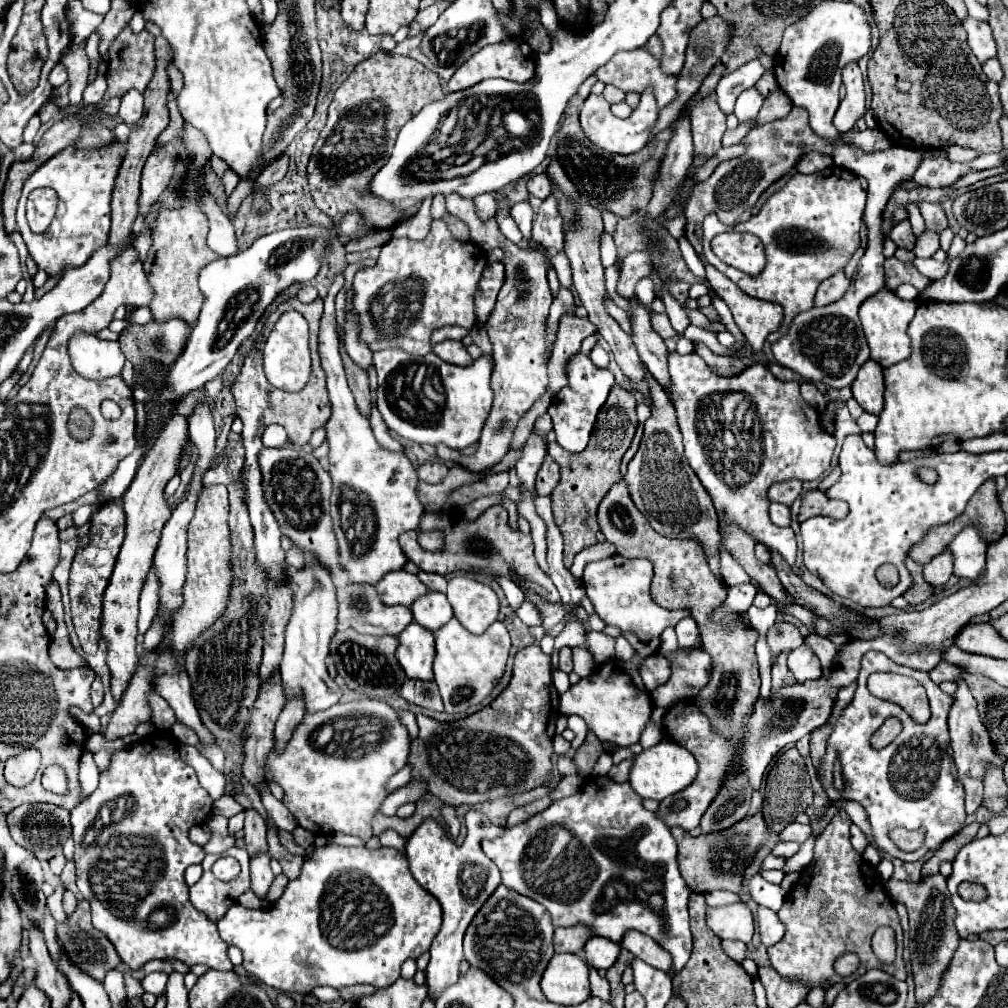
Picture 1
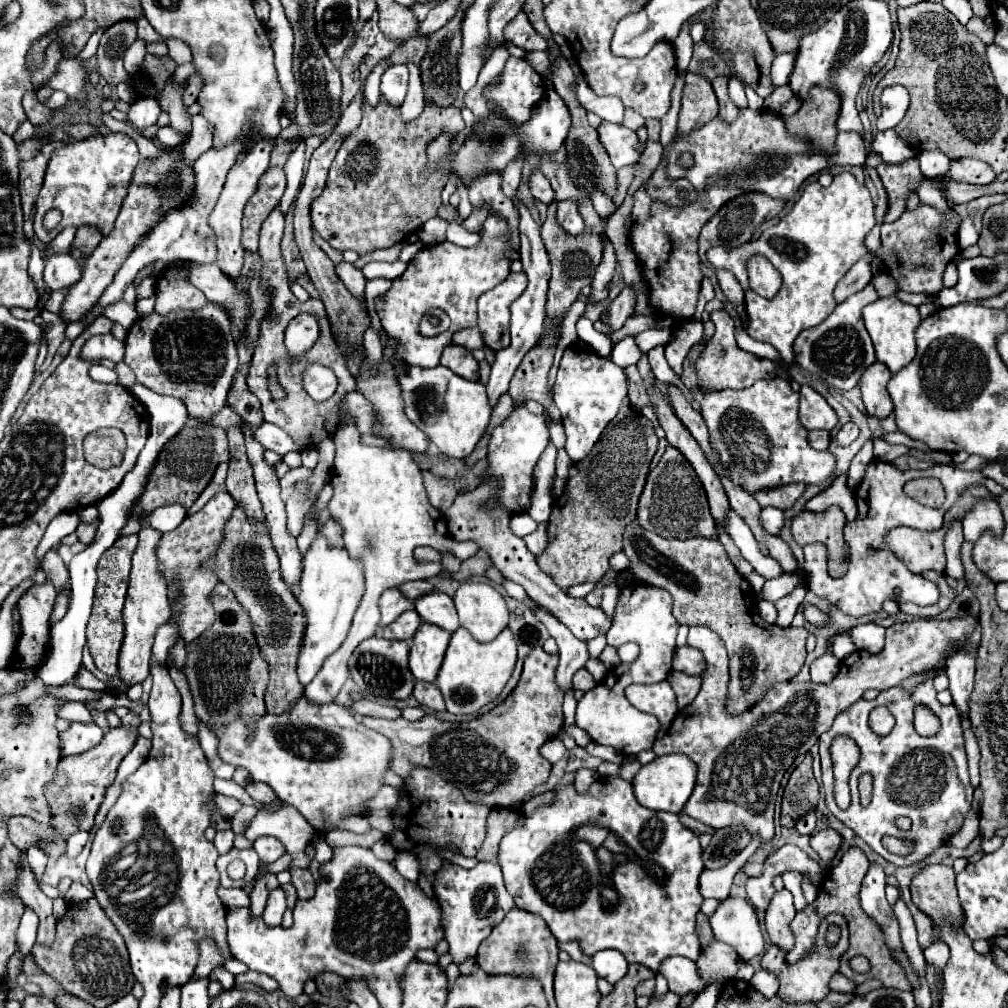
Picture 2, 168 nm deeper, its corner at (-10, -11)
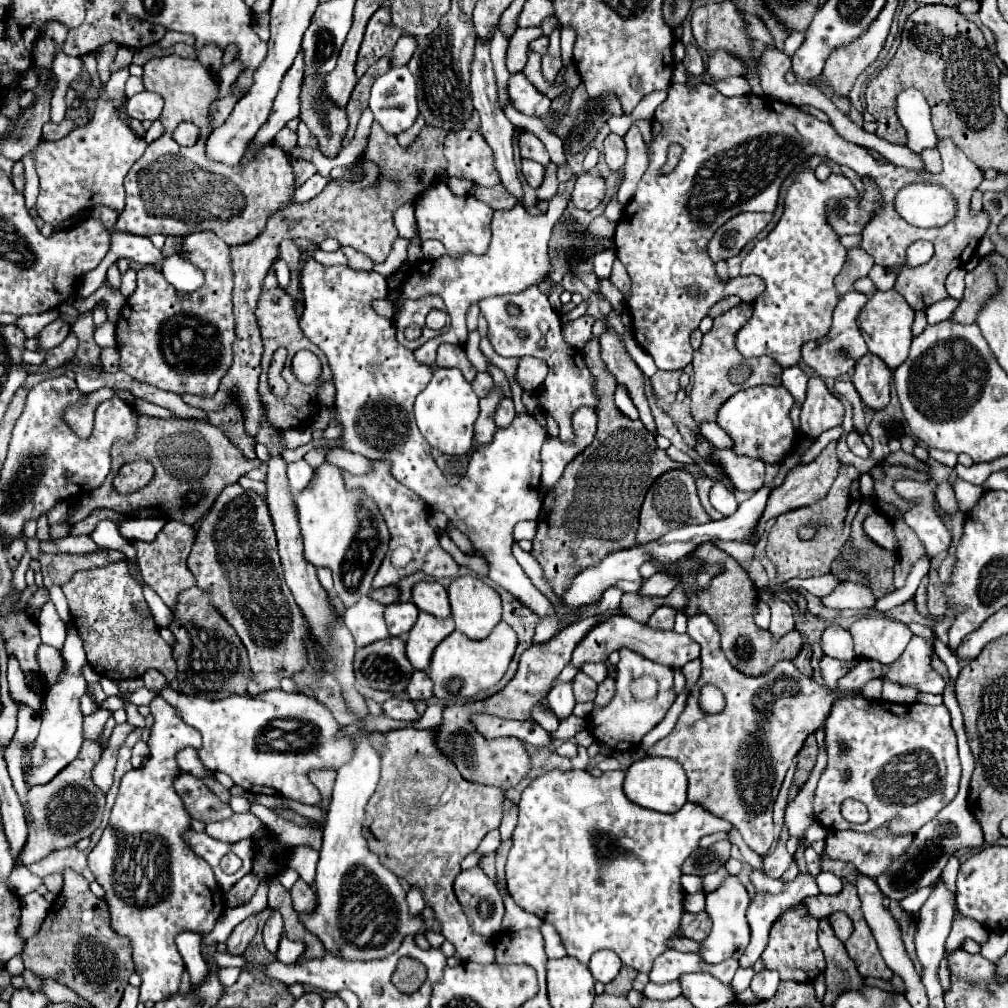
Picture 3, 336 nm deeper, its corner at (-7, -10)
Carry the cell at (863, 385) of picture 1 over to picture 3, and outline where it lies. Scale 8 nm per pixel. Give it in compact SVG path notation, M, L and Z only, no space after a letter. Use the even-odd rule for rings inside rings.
M865 354L863 358L859 358L851 380L865 406L881 410L889 404L891 370L885 366L881 358L873 354Z

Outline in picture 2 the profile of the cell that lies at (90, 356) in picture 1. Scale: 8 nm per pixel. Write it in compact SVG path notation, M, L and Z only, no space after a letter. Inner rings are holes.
M92 335L84 343L80 355L84 361L108 359L108 361L120 363L124 359L124 343L118 341L114 335Z

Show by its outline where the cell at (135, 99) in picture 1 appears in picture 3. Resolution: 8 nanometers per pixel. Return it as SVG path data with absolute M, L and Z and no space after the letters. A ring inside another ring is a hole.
M139 92L135 94L133 98L127 100L125 104L127 108L127 114L131 118L137 118L137 120L157 120L161 116L161 110L163 110L163 98L159 94L153 94L153 92Z

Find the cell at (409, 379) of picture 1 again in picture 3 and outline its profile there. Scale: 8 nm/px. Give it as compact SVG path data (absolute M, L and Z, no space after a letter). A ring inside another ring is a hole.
M437 368L427 388L417 396L415 418L425 440L443 454L467 454L473 446L473 424L479 416L479 398L457 368Z

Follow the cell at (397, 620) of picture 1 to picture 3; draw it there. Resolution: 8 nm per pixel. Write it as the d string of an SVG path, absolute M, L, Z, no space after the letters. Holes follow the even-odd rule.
M395 602L395 604L389 604L385 608L385 622L389 626L389 634L391 636L401 636L401 634L407 634L415 620L417 620L417 606L413 602Z

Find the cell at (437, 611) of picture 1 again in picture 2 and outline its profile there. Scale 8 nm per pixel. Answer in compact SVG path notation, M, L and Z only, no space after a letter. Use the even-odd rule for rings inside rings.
M440 591L418 597L416 599L416 613L426 623L432 623L432 625L436 625L444 631L450 631L450 633L454 633L460 627L452 597L448 597L446 593L440 593Z

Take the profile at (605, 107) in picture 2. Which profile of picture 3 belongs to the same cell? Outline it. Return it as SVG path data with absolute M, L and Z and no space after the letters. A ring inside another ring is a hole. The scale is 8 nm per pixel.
M611 116L607 120L607 124L609 124L611 132L619 134L619 136L625 136L627 130L631 128L631 124L633 124L633 118L631 116Z

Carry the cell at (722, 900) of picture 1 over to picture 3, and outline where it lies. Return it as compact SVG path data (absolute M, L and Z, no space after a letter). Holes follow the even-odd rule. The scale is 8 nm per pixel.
M693 894L685 898L685 910L701 912L705 908L705 894Z

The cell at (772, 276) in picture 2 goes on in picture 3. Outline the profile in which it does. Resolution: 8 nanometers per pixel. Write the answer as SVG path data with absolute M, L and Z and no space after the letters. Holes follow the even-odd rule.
M671 84L669 86L669 96L659 108L655 110L653 122L651 122L653 138L651 138L651 160L647 172L641 176L637 192L629 200L629 204L623 210L623 218L617 224L615 230L615 250L617 258L623 262L627 268L627 274L631 278L631 290L629 296L625 298L625 308L631 314L631 330L633 338L641 348L645 348L659 370L683 370L687 364L691 364L693 348L689 344L689 336L693 330L699 328L699 322L707 316L709 308L719 302L721 298L727 296L739 296L743 302L755 302L755 298L765 290L765 282L757 276L737 276L731 280L721 282L719 276L715 274L715 264L707 254L707 244L709 238L717 232L721 224L725 224L729 218L743 214L743 212L773 212L777 206L777 196L783 178L801 162L807 160L807 156L819 154L827 162L835 164L845 164L851 170L855 170L859 176L869 176L879 192L881 192L881 208L873 214L873 218L867 222L865 232L861 232L861 248L875 258L875 264L879 266L897 266L903 262L905 250L919 238L929 240L935 246L935 256L919 266L919 268L905 268L901 270L897 278L897 292L909 302L913 310L927 310L931 304L941 302L949 298L945 290L945 278L951 270L965 266L971 256L977 250L979 240L983 238L991 216L987 212L971 214L971 194L973 190L983 182L981 170L951 142L951 138L939 138L937 148L941 152L943 160L943 170L939 174L930 172L915 172L915 170L905 170L901 166L895 166L891 162L879 162L875 160L867 148L861 148L857 144L851 144L843 140L835 128L827 122L817 120L811 114L805 114L803 110L789 106L785 102L777 102L775 98L765 98L765 96L755 96L755 94L745 94L745 96L735 96L727 98L719 94L713 86L709 84ZM669 144L681 144L683 154L677 164L677 168L671 174L659 174L661 166L667 160L667 150ZM911 182L933 182L943 184L951 192L955 192L957 202L959 202L959 214L957 220L953 220L949 226L943 228L915 228L907 224L893 208L895 194L899 188Z

